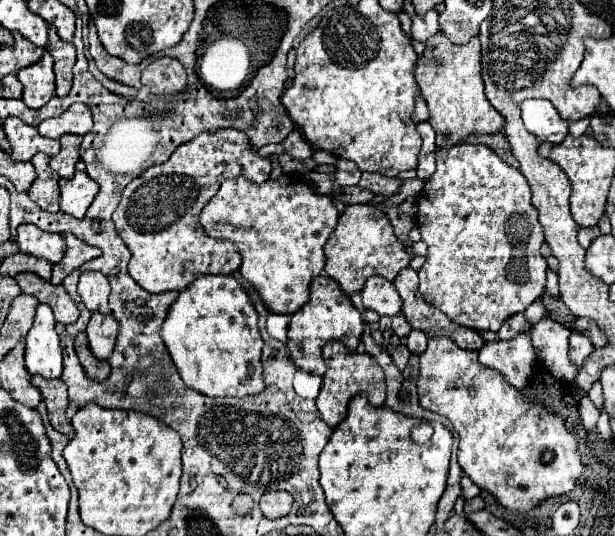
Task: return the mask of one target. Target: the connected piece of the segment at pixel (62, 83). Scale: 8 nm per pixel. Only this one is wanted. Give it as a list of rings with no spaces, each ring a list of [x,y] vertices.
[[[49,27],[49,45],[55,59],[55,79],[57,79],[57,95],[65,97],[71,89],[71,69],[75,65],[75,47],[73,43],[65,43],[59,39],[57,29]]]

